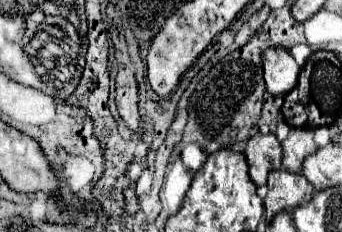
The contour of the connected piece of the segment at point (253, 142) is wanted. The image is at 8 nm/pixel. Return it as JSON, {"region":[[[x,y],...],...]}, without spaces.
{"region":[[[256,132],[248,138],[244,150],[250,166],[250,178],[254,184],[266,184],[266,176],[270,170],[282,168],[282,146],[274,134]]]}

